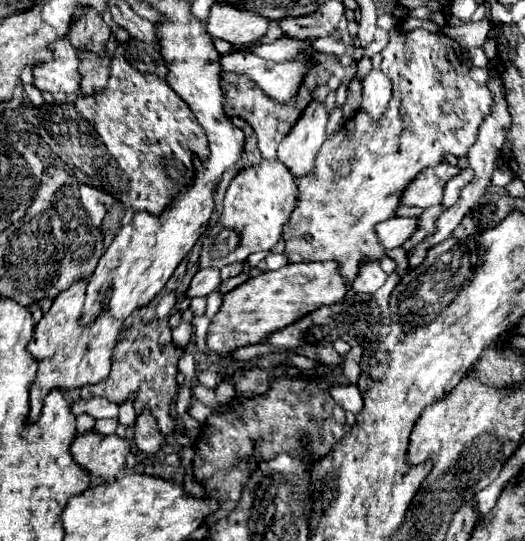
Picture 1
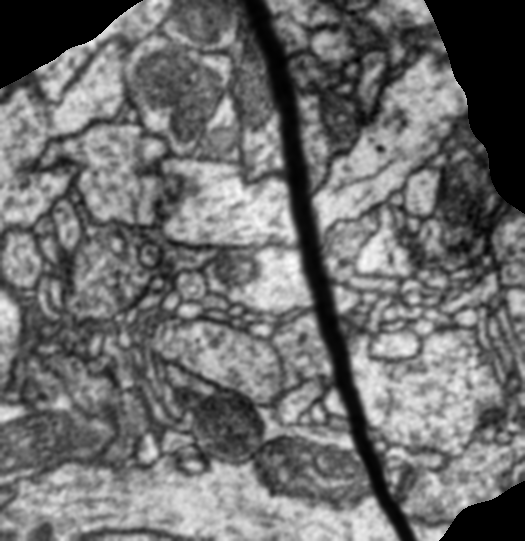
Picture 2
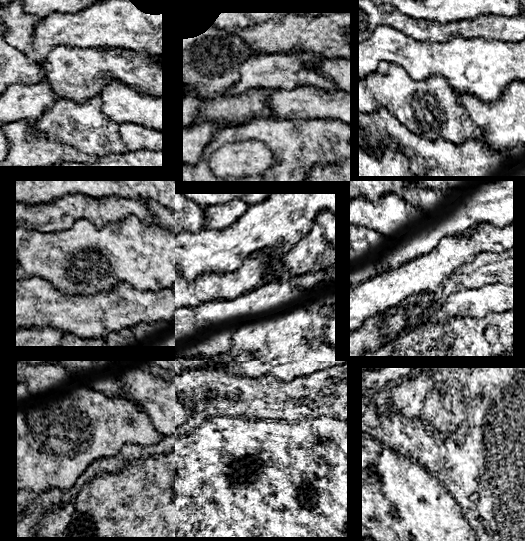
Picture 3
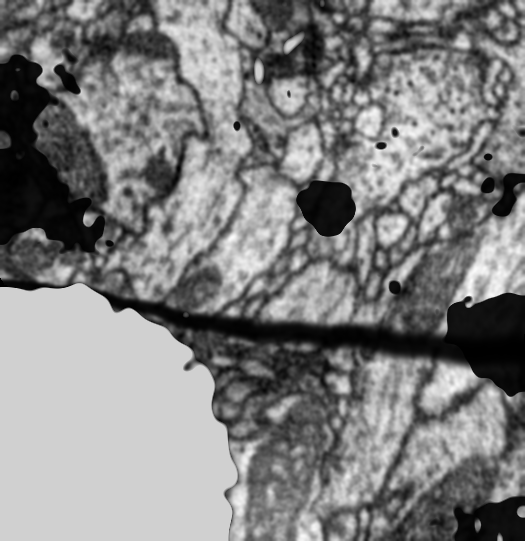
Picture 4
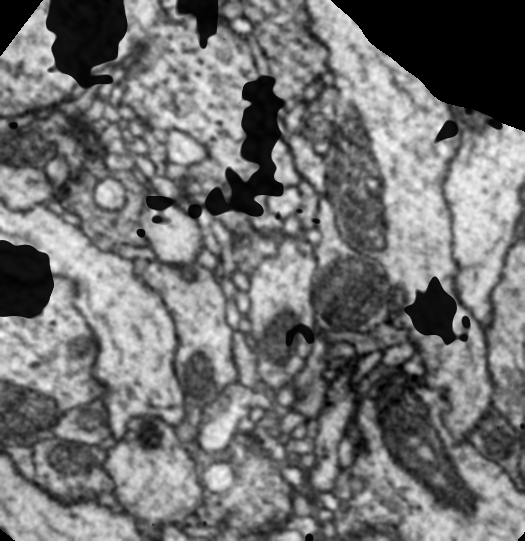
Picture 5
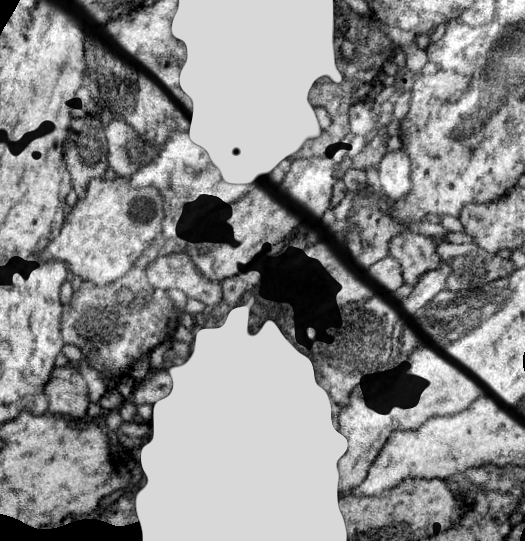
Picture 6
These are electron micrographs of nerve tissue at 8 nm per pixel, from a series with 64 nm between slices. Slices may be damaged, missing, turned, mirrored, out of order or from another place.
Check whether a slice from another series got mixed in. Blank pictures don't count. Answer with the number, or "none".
3

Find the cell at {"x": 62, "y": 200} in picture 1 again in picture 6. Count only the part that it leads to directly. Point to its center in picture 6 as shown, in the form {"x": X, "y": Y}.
{"x": 84, "y": 148}

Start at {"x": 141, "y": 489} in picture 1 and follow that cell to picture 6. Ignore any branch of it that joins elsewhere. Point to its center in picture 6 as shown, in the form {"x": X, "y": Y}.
{"x": 52, "y": 467}

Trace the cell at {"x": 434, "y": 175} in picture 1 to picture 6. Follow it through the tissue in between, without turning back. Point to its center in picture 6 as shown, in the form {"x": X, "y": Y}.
{"x": 416, "y": 253}

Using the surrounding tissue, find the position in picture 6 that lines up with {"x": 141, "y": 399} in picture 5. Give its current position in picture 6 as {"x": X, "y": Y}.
{"x": 172, "y": 192}

